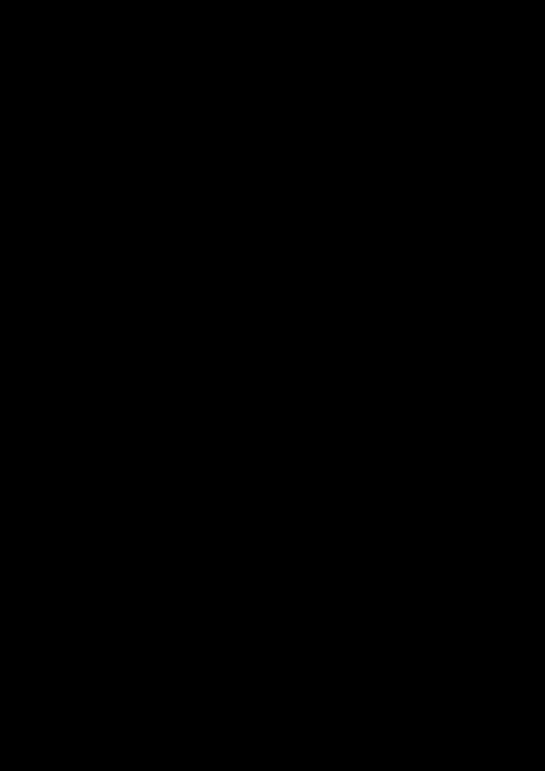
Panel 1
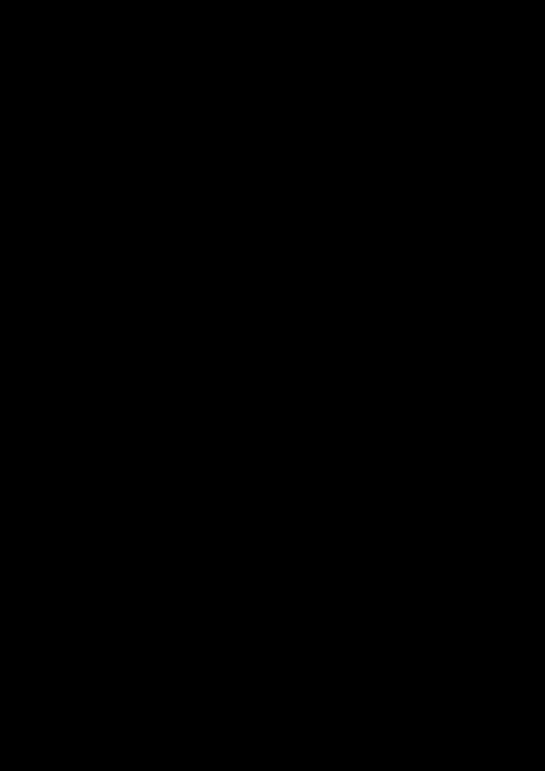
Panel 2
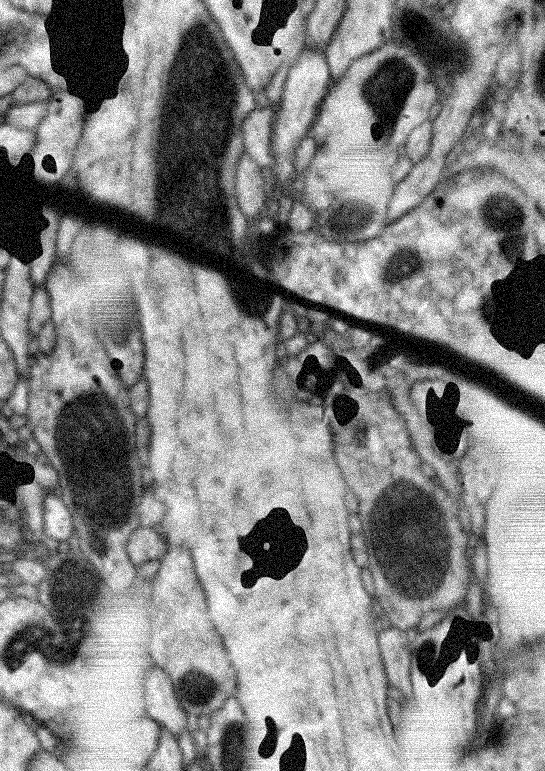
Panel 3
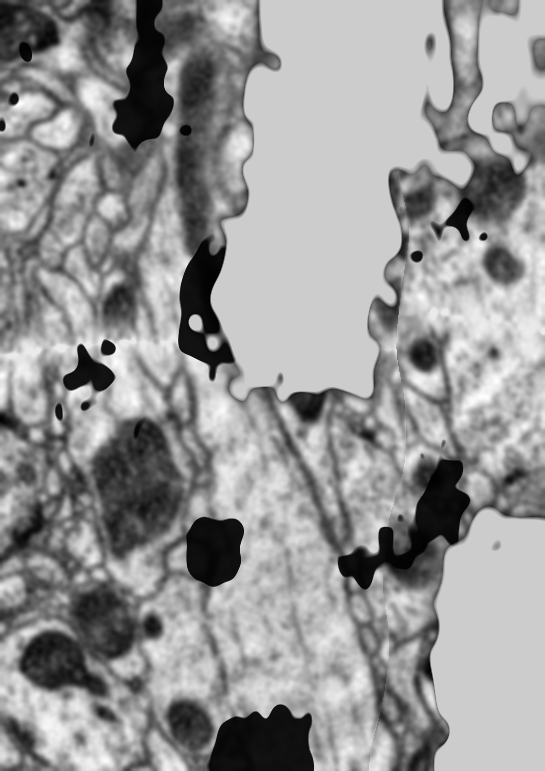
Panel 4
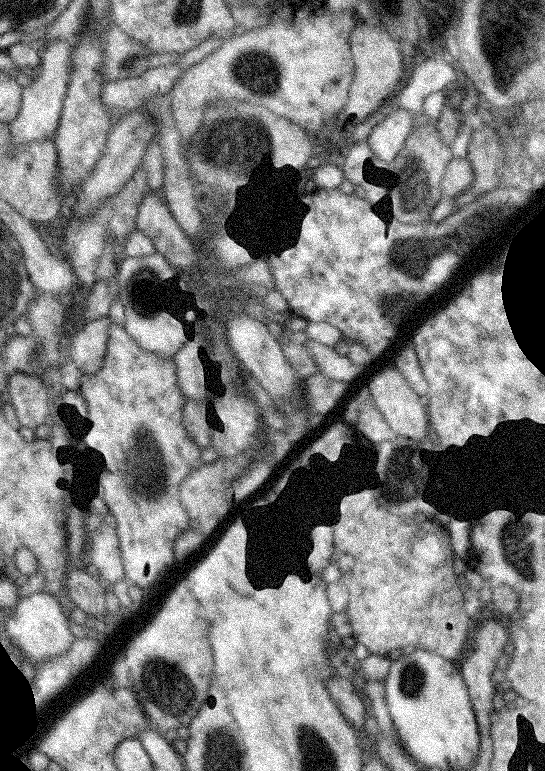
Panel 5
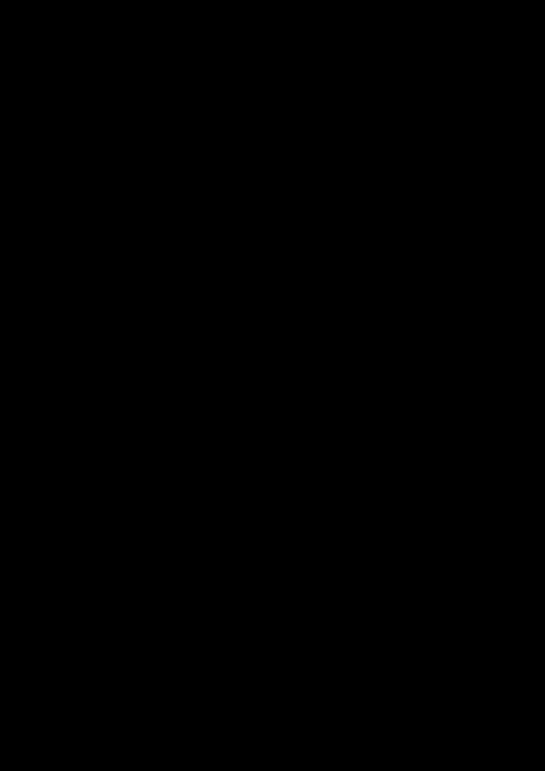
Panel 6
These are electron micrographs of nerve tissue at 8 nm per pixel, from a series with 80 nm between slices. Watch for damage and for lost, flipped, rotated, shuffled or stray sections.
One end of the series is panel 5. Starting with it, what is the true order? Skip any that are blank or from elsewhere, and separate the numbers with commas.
5, 4, 3

